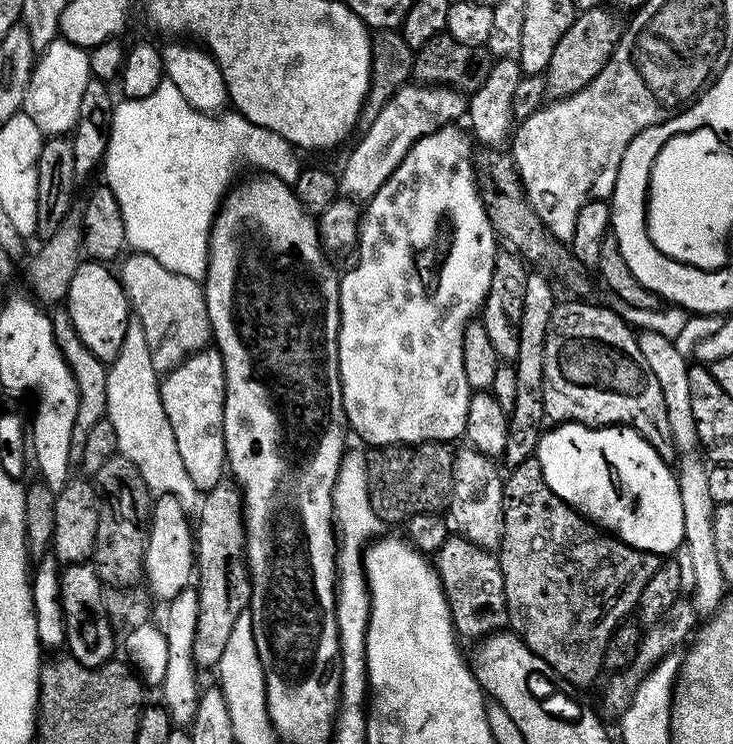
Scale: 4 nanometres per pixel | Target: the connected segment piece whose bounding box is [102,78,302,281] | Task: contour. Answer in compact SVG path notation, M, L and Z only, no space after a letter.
M167 78L160 83L158 90L154 90L154 94L146 94L146 98L138 98L137 100L124 98L121 101L121 104L119 101L112 109L112 133L108 139L108 149L104 155L102 173L104 172L105 178L103 179L107 186L117 198L122 222L125 226L126 241L135 251L150 254L150 258L158 258L158 262L162 262L162 266L166 266L166 270L174 270L174 274L186 274L186 278L203 281L204 277L208 275L208 239L212 237L212 224L216 220L216 214L220 211L225 196L237 183L238 177L241 175L239 172L244 167L248 167L252 168L248 170L259 170L261 173L276 176L285 182L295 182L302 167L302 161L296 157L298 155L297 149L289 140L282 138L282 134L274 134L274 130L266 130L262 126L250 122L235 110L224 110L219 114L198 111L194 106L190 106L190 102L186 102L186 98L182 98L178 86L174 86L174 82L170 82Z

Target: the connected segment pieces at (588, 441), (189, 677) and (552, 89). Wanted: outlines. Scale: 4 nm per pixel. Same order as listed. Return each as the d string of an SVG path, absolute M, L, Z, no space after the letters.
M564 422L541 435L534 459L542 470L546 486L550 486L562 502L587 516L601 529L626 541L630 547L654 552L664 558L684 544L682 498L677 477L672 468L668 469L669 461L658 455L654 446L650 446L650 442L642 439L633 428L581 426L575 422Z
M195 587L183 588L172 600L167 601L162 627L166 638L166 678L162 685L164 691L163 707L168 710L168 719L176 726L191 725L198 710L201 685L196 685L198 669L194 658L194 634L198 630L198 592Z
M599 6L581 11L567 28L566 34L555 44L543 75L549 101L564 100L584 89L612 57L622 35L622 20L620 24L619 18L605 8Z

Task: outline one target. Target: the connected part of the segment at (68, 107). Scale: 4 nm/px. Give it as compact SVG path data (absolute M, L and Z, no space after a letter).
M63 38L51 40L39 53L22 110L30 118L34 118L34 126L38 126L49 137L71 133L76 127L82 93L85 92L86 82L91 76L88 52L85 49L74 46Z

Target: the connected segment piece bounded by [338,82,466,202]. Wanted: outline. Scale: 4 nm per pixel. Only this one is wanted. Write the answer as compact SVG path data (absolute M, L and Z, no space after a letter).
M407 82L401 85L381 110L374 117L371 117L370 125L364 132L364 137L352 148L352 153L348 156L348 161L344 164L344 169L338 172L338 188L345 197L351 198L357 202L367 202L371 200L373 194L384 185L398 170L402 158L426 134L430 134L439 128L445 128L447 124L459 121L466 112L465 93L447 86L437 86L435 84L422 84L419 82Z

